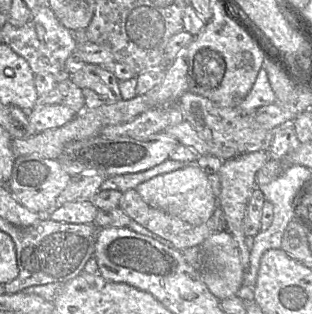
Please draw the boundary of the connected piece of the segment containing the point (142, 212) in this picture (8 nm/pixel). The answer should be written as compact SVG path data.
M130 189L123 193L119 208L122 209L133 221L136 221L152 233L171 242L176 250L179 251L193 246L201 246L212 234L227 231L227 221L224 212L219 205L217 205L213 215L207 222L197 226L189 224L162 210L149 206L135 189Z

